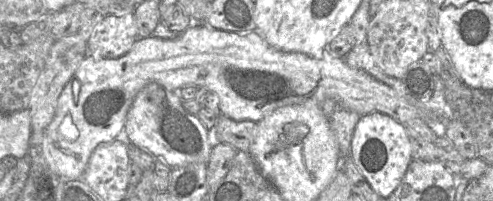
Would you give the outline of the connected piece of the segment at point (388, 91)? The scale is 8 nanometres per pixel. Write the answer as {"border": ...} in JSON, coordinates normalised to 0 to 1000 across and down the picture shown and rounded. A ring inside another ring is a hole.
{"border":[[[391,109],[353,194],[310,179],[280,189],[266,249],[241,289],[195,294],[174,274],[126,448],[112,567],[91,652],[87,766],[101,841],[126,891],[164,891],[187,756],[197,726],[235,692],[252,647],[256,582],[274,478],[308,408],[347,453],[379,423],[416,433],[442,473],[448,567],[477,602],[525,607],[568,532],[615,507],[641,507],[651,522],[663,493],[675,493],[732,577],[771,557],[819,622],[844,587],[874,597],[856,542],[834,512],[830,488],[811,478],[799,443],[748,368],[710,333],[698,289],[686,289],[665,249],[655,259],[651,289],[606,259],[576,259],[552,234],[513,154],[462,159],[436,144],[420,114]]]}

